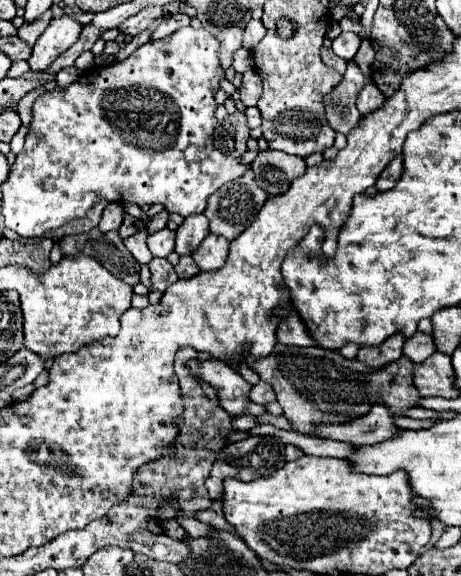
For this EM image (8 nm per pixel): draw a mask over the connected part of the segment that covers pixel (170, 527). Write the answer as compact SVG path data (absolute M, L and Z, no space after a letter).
M172 518L172 520L168 520L168 522L158 522L160 526L162 526L162 530L164 530L164 534L168 534L170 538L176 538L176 540L180 540L180 538L188 538L188 534L184 532L184 528Z

